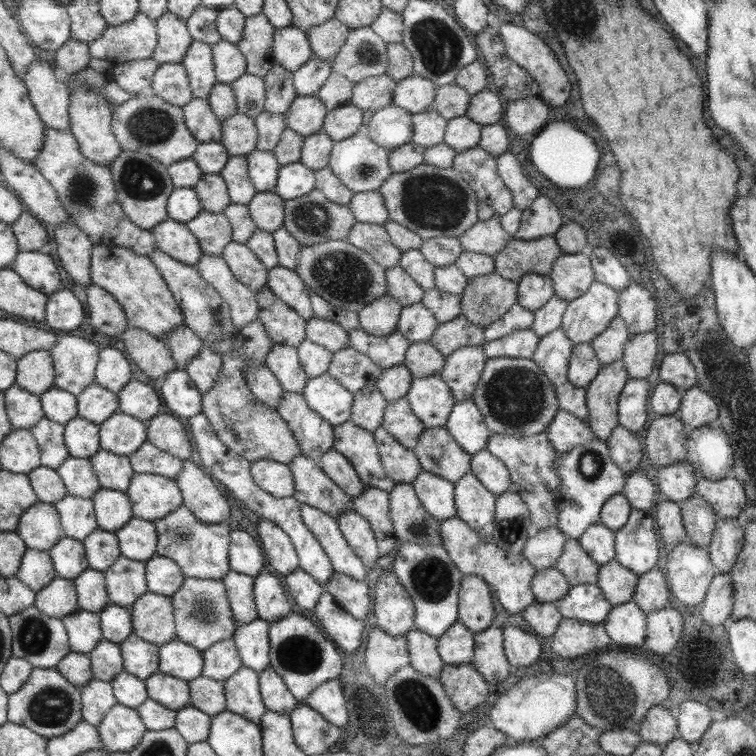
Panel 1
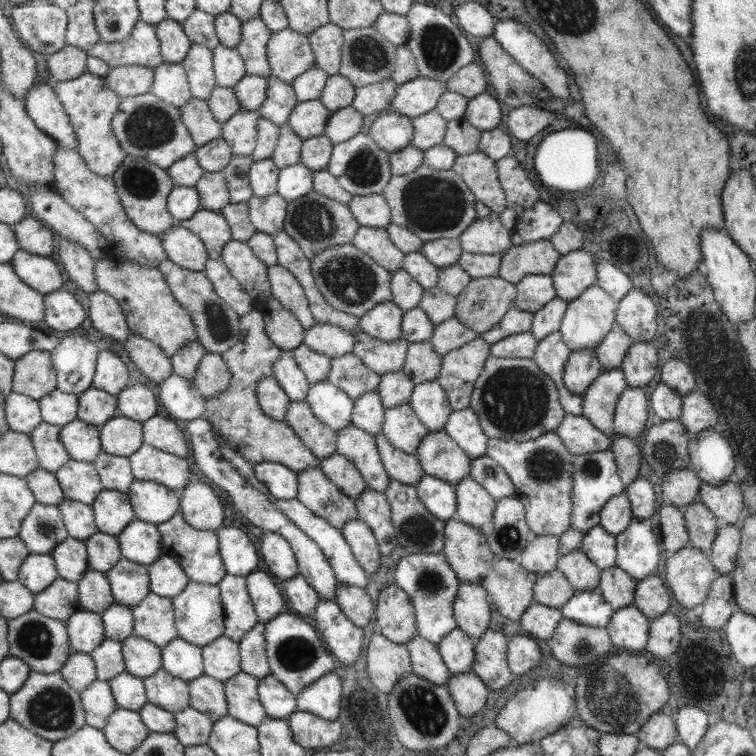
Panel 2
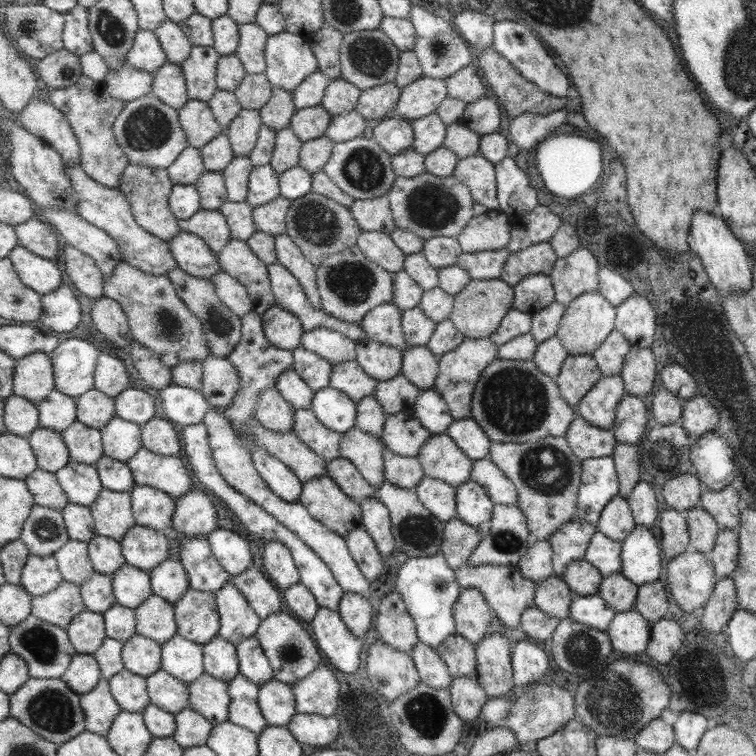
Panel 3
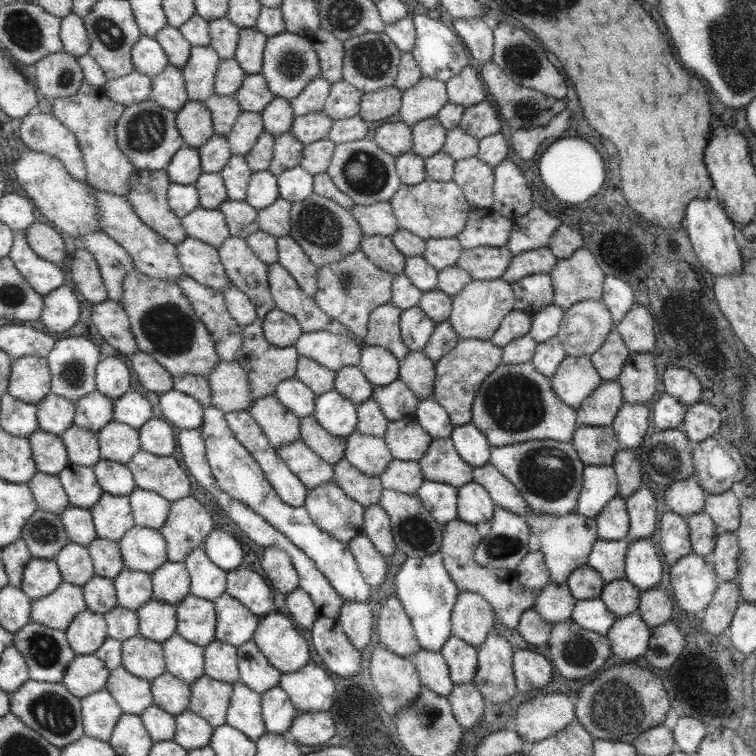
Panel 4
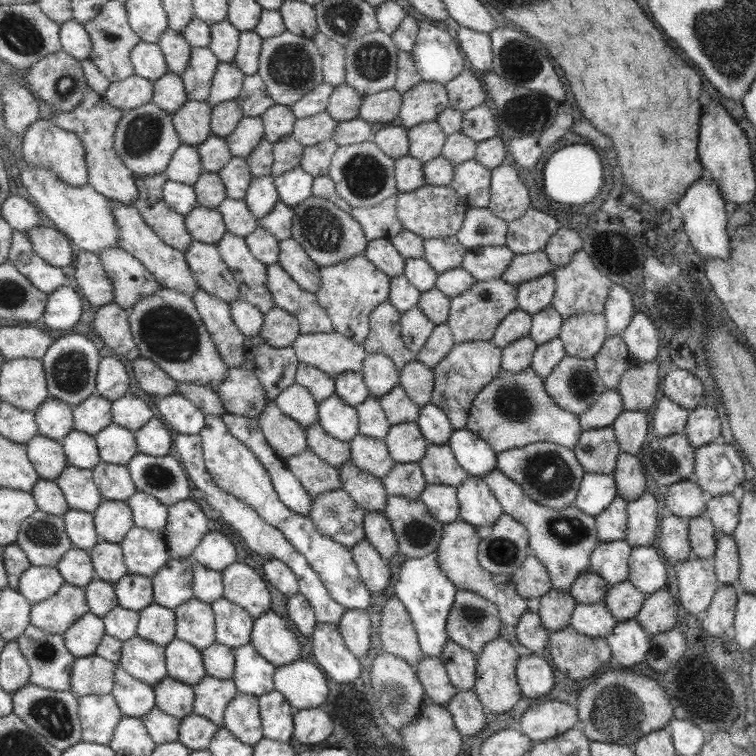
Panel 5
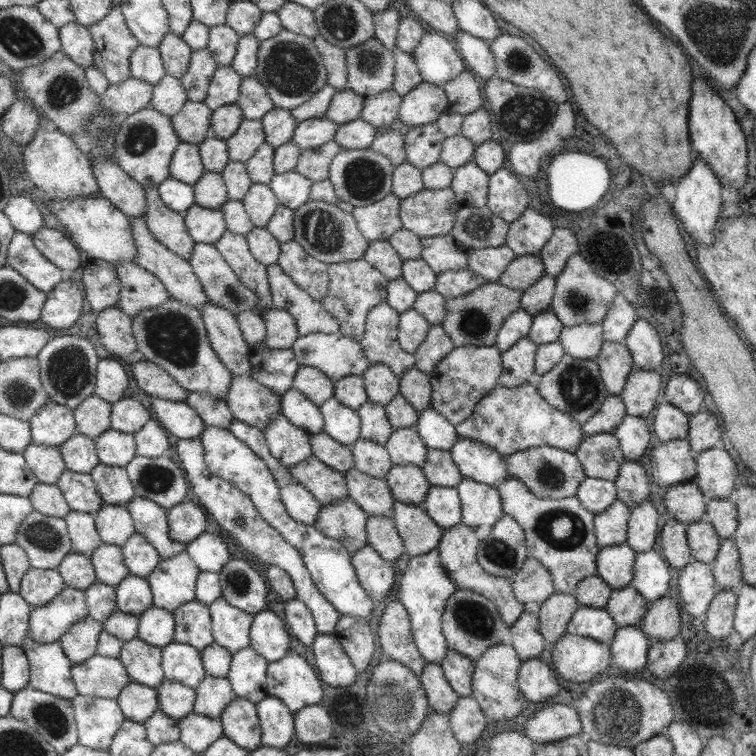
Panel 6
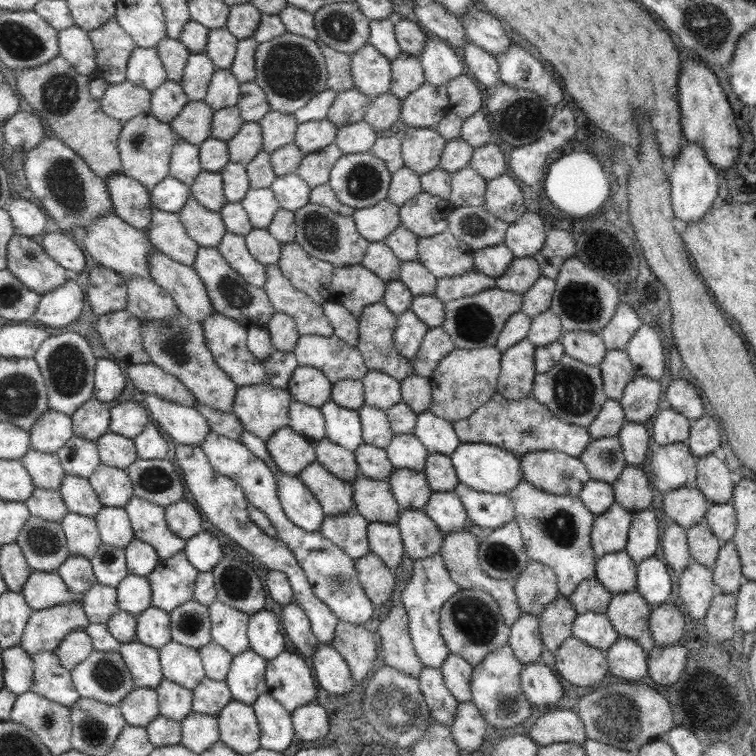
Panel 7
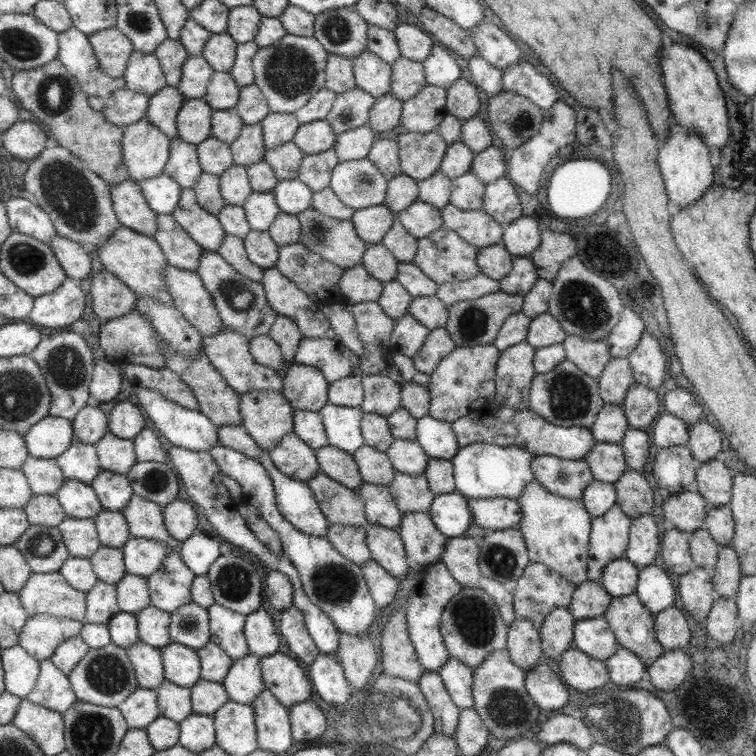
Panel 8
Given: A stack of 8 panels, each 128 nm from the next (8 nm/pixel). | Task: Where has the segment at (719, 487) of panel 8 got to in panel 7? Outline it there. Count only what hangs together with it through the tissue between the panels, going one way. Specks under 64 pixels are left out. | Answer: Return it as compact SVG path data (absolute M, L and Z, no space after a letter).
M713 453L698 457L696 462L696 488L710 503L727 503L732 496L735 477L723 460Z

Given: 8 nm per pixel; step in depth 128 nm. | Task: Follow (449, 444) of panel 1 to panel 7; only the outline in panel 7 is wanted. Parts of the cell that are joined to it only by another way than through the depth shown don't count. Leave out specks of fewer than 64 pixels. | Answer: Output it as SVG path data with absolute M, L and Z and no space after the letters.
M430 453L423 471L427 475L429 486L435 492L451 492L460 484L456 466L449 455Z

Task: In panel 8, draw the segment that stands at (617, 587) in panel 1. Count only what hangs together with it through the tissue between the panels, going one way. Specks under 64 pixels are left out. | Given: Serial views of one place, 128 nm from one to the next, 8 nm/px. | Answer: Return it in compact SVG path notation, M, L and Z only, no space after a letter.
M635 593L612 597L602 614L621 648L633 652L647 668L665 652L655 638L653 617Z

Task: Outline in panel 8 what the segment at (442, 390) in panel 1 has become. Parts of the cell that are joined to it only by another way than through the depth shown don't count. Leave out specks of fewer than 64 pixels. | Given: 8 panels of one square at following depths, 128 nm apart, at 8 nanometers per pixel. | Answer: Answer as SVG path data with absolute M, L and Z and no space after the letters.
M431 415L418 420L416 439L433 458L452 460L460 449L452 423L433 418Z

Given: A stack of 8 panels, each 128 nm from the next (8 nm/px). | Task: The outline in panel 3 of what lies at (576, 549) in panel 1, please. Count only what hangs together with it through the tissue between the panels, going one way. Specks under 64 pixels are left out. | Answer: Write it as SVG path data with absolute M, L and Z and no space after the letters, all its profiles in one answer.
M583 558L567 563L561 573L573 596L596 594L601 577L599 571Z

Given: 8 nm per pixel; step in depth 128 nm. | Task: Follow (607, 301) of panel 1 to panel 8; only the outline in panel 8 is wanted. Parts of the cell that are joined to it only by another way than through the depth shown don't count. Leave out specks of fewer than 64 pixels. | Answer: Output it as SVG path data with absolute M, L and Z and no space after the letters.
M566 334L561 346L564 358L577 366L581 373L594 380L597 380L610 358L605 340L594 341Z

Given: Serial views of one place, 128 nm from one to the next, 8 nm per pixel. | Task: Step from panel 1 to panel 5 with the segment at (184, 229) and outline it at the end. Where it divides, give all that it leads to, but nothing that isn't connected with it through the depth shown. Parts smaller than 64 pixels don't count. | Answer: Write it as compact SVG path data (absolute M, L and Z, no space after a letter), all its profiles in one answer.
M194 240L185 253L201 289L209 291L228 303L241 300L243 294L241 294L240 284L221 256L218 245Z

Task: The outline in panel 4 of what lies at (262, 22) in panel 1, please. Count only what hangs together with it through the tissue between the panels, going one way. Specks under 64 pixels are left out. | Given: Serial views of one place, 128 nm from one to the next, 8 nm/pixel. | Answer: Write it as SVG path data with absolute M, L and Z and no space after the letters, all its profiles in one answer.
M255 27L242 28L236 59L248 74L259 74L264 69L264 50L269 36Z

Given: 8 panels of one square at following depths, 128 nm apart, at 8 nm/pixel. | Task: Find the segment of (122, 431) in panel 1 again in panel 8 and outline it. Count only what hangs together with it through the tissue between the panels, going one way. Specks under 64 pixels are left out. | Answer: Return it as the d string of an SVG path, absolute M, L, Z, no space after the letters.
M109 433L97 445L98 457L104 470L127 475L137 464L136 445L131 439Z

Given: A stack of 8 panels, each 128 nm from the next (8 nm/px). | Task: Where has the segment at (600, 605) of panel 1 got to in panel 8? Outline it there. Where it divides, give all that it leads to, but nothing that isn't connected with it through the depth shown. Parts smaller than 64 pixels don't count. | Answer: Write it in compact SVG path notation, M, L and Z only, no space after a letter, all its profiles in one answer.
M603 616L577 619L572 628L572 646L601 662L615 652L618 643Z

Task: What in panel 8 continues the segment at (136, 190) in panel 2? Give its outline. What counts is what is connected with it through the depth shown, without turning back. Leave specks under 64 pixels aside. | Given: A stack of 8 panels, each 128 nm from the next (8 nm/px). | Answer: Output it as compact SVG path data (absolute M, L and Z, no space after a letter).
M173 213L158 214L157 220L159 225L153 237L162 246L168 263L185 270L198 271L204 247L177 222Z

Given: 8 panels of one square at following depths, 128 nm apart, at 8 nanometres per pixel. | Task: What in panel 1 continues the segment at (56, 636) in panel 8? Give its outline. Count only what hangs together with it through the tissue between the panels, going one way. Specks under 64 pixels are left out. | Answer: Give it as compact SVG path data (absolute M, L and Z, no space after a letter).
M55 577L43 590L36 593L39 610L53 618L67 617L79 610L78 592L73 579Z

